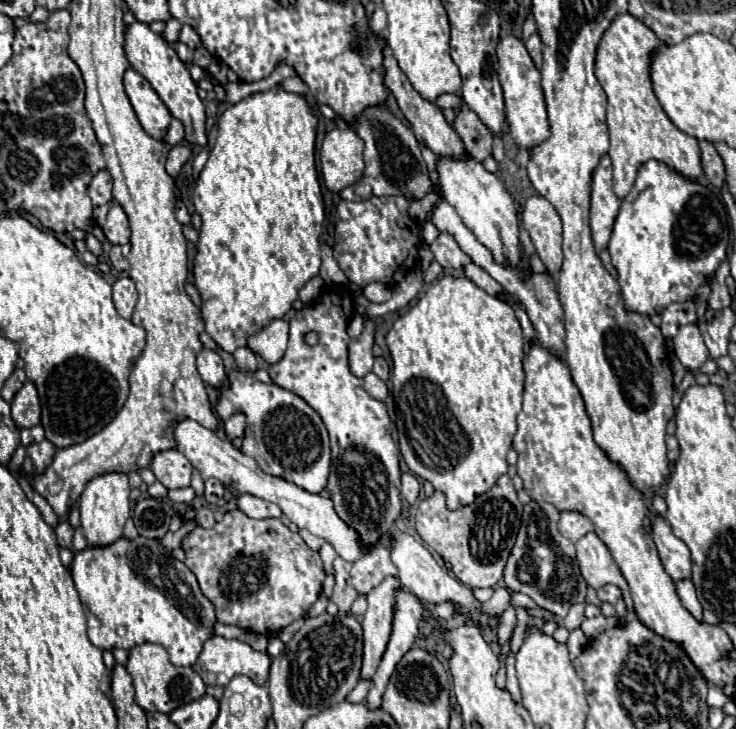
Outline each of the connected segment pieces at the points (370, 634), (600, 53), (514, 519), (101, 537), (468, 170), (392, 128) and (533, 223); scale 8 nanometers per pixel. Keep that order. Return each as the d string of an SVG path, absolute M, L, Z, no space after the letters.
M397 578L385 582L367 594L367 612L363 616L363 666L359 680L371 680L391 636L393 622L393 592L399 588Z
M621 14L613 20L609 30L603 34L597 46L595 76L603 86L609 106L607 106L607 126L611 134L609 156L613 162L613 192L623 200L635 178L637 170L647 160L659 160L667 164L677 174L697 180L699 168L699 144L697 138L681 132L663 112L657 102L649 78L649 56L661 44L661 40L649 30L641 20L631 14Z
M503 474L489 492L481 494L473 504L453 512L447 510L445 496L435 492L419 504L415 520L423 542L451 564L453 574L463 584L471 588L491 588L503 578L503 568L521 524L521 512L523 504L517 498L513 482L507 474Z
M111 472L111 474L103 474L103 476L93 478L81 494L79 512L81 512L81 528L83 528L83 534L89 542L89 546L103 548L103 546L117 542L123 536L123 526L125 526L125 520L129 518L129 512L131 512L129 510L127 474Z
M471 156L465 162L441 158L437 164L437 172L441 180L443 198L457 210L463 224L477 236L477 240L493 254L493 260L497 264L517 266L523 258L519 242L519 216L517 206L511 200L503 180L487 172L483 164L473 160Z
M383 106L367 108L351 128L365 142L365 152L363 152L365 172L361 182L371 188L373 196L405 194L419 200L433 188L415 134L395 114L391 114L389 108Z
M531 196L523 206L523 226L529 232L545 268L551 274L557 274L563 262L561 218L557 210L543 196Z

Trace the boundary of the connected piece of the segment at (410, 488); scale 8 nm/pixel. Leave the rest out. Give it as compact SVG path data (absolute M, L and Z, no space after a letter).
M401 474L401 496L409 502L415 504L417 496L419 496L419 482L413 474Z

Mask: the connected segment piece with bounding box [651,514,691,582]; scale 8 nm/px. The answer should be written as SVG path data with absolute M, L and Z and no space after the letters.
M653 514L651 516L651 530L653 530L653 542L659 550L659 558L665 566L665 572L675 580L691 578L691 554L685 542L681 542L673 532L671 526L665 522L663 516Z

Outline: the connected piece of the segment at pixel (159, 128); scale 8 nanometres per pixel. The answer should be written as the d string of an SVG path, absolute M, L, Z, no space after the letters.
M129 68L125 72L125 92L129 96L131 106L143 126L143 130L161 140L169 128L171 122L171 112L167 110L167 106L161 102L161 98L157 96L157 92L151 88L151 84L133 68Z

